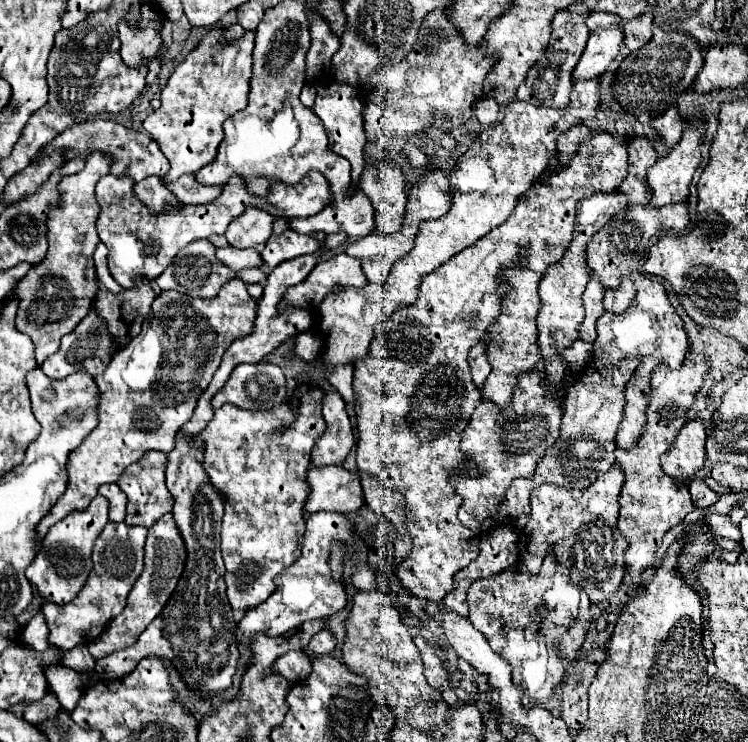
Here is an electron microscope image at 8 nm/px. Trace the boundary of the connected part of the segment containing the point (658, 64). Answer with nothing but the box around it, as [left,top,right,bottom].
[612,28,702,124]

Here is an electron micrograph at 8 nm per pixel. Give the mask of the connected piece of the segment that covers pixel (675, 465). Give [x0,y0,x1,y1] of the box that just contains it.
[662,420,704,480]

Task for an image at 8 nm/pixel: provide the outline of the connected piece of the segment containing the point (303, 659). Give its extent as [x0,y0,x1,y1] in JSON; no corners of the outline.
[274,650,312,682]

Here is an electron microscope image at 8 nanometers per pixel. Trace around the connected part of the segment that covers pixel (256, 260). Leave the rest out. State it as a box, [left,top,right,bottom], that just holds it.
[216,246,262,270]

